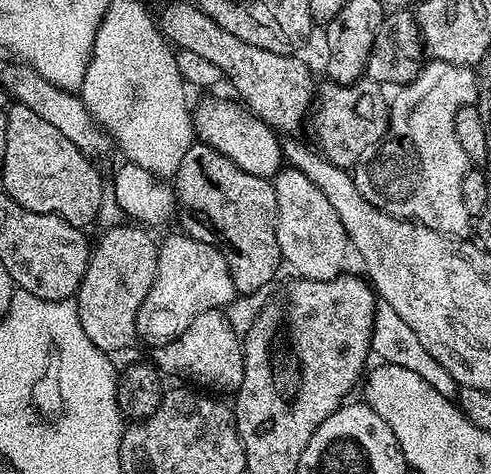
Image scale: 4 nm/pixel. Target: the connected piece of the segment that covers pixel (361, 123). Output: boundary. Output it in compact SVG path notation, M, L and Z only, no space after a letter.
M362 78L356 80L353 84L334 84L332 82L325 82L325 85L320 85L319 91L316 93L315 96L315 116L317 112L317 143L316 147L319 149L319 152L322 156L329 160L337 167L341 167L344 169L352 169L353 165L357 163L358 160L362 159L370 150L377 147L378 144L381 143L382 140L385 138L385 133L389 131L389 106L390 101L387 99L385 100L385 96L383 93L382 85L376 84L375 81L370 80L368 78Z

